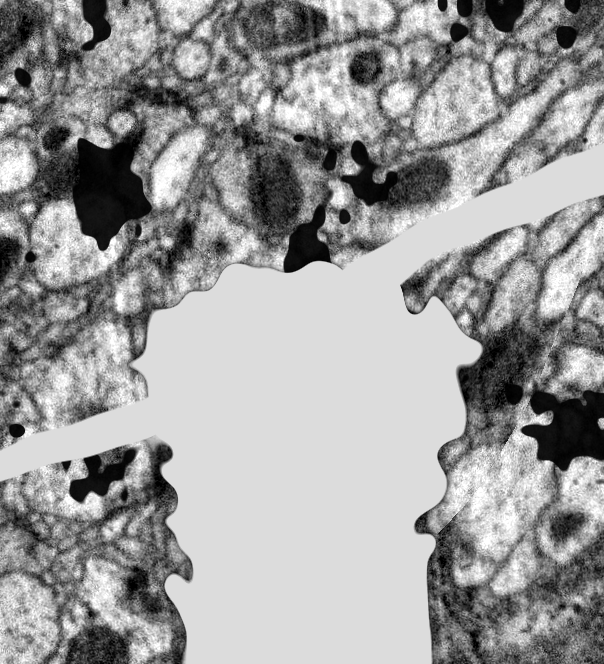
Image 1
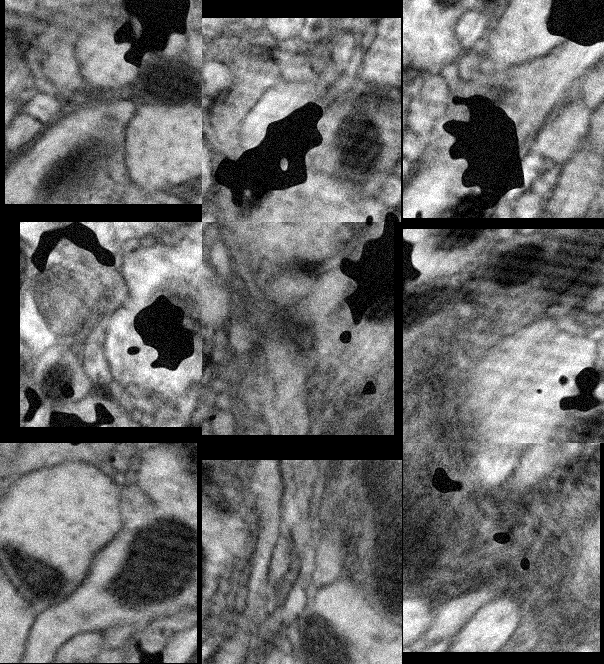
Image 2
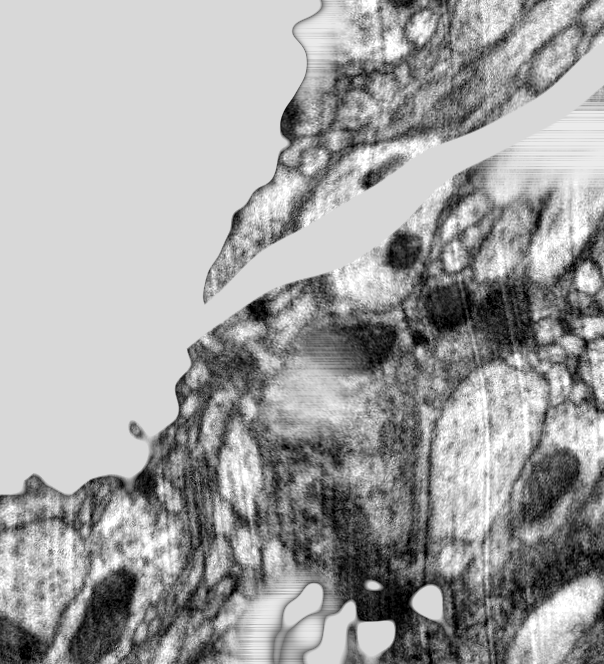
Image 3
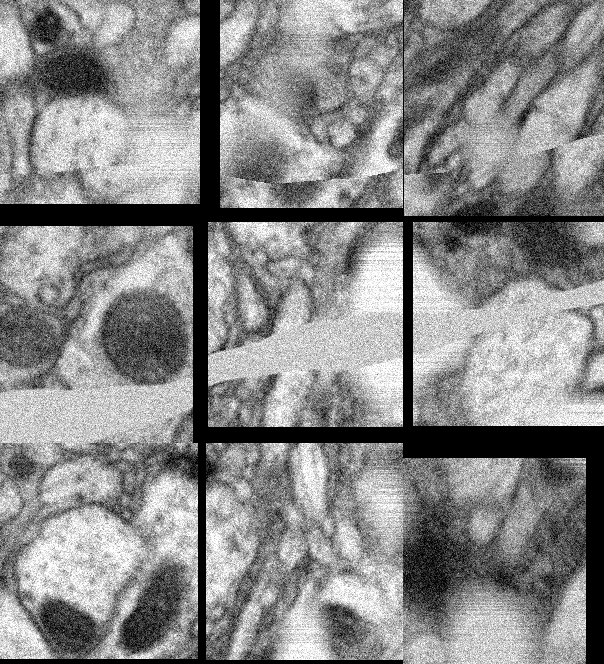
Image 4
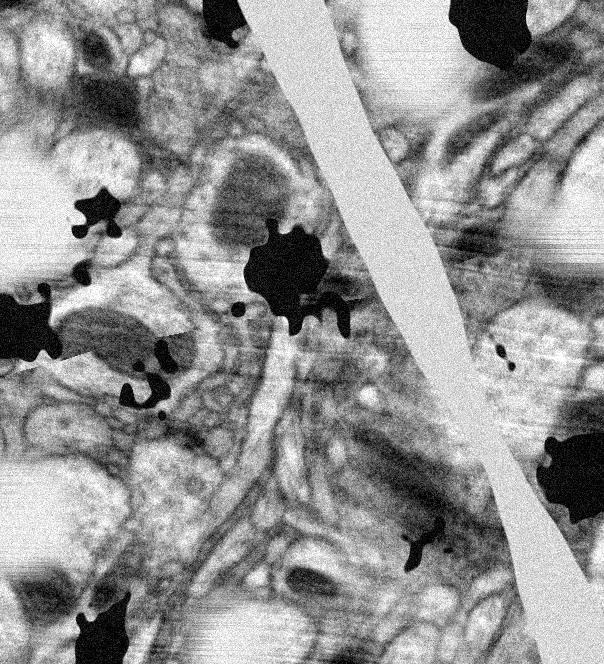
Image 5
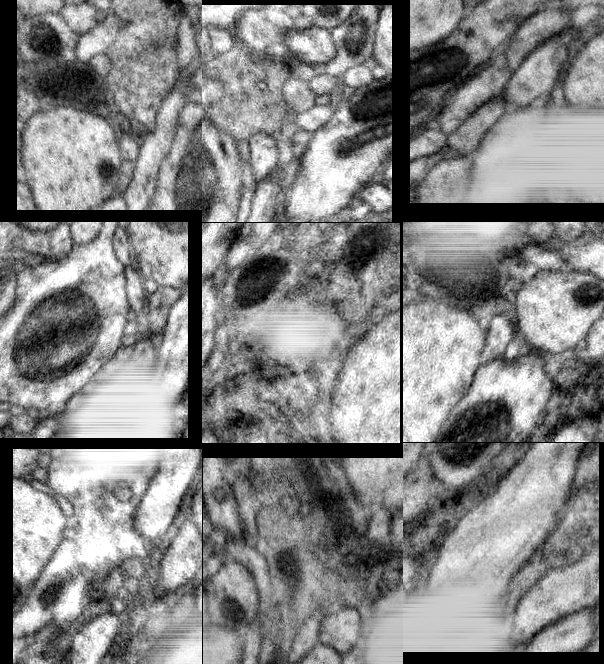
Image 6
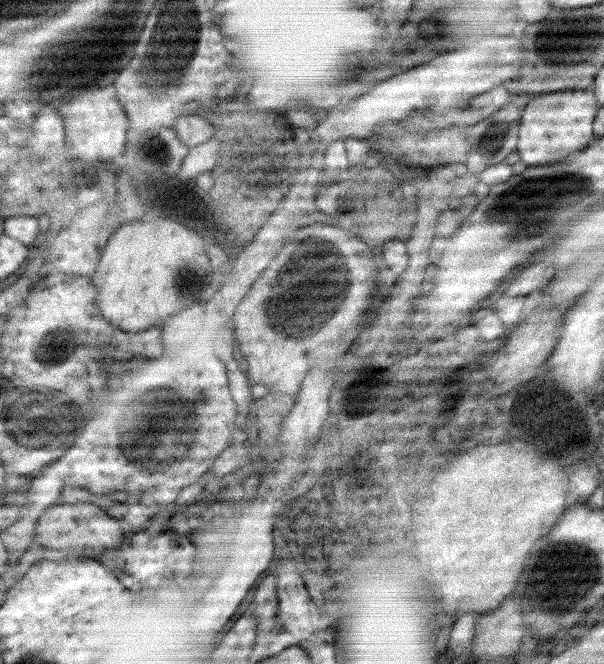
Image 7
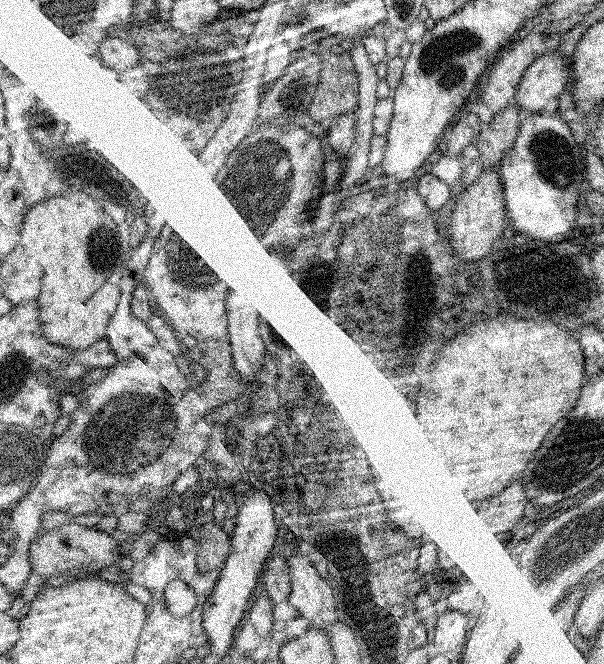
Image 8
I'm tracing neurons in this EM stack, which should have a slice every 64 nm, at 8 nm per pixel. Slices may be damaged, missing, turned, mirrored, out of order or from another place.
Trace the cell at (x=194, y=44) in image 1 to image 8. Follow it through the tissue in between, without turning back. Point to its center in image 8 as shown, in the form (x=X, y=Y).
(x=197, y=10)

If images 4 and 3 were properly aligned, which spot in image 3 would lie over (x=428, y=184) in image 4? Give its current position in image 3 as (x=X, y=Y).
(x=397, y=257)

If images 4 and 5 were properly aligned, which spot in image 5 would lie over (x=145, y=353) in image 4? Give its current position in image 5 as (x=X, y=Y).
(x=143, y=354)

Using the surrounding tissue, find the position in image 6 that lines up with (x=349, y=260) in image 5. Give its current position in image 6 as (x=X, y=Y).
(x=286, y=241)

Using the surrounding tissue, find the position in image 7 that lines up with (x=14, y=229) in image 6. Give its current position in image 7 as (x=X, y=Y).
(x=105, y=325)

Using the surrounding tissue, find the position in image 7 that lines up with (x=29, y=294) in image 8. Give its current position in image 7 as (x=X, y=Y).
(x=82, y=270)

